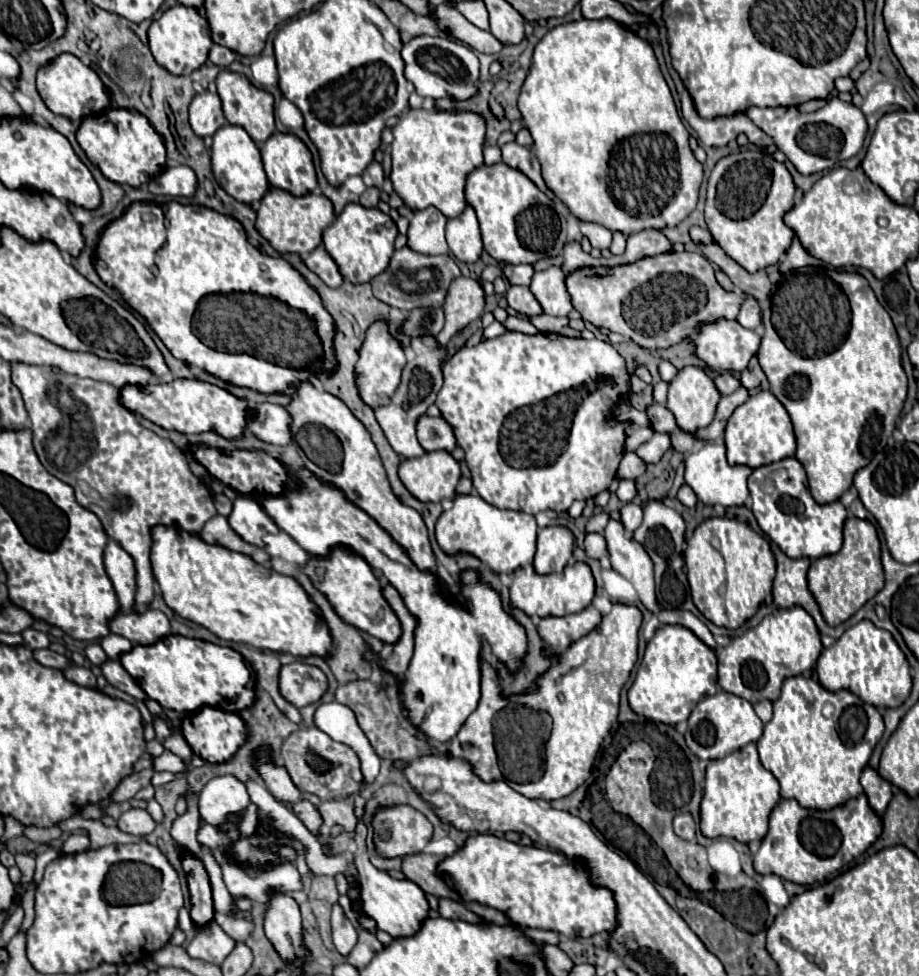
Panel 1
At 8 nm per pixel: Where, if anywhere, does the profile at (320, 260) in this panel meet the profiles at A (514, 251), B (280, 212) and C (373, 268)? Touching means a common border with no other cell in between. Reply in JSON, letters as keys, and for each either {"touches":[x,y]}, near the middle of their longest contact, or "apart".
{"A":"apart","B":{"touches":[313,250]},"C":{"touches":[333,261]}}

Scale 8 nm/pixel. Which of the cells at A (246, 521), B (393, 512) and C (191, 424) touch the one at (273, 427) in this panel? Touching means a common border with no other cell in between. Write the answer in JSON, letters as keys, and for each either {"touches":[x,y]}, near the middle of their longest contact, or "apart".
{"A":"apart","B":{"touches":[291,417]},"C":{"touches":[251,419]}}

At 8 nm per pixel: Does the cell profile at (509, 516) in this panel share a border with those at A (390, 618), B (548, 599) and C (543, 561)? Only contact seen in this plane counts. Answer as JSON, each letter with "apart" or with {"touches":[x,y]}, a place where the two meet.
{"A":"apart","B":{"touches":[522,566]},"C":{"touches":[536,545]}}

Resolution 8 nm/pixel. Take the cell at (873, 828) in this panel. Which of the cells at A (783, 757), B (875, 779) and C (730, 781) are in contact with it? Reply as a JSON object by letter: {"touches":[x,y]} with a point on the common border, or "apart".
{"A":{"touches":[820,809]},"B":{"touches":[870,805]},"C":{"touches":[768,819]}}

